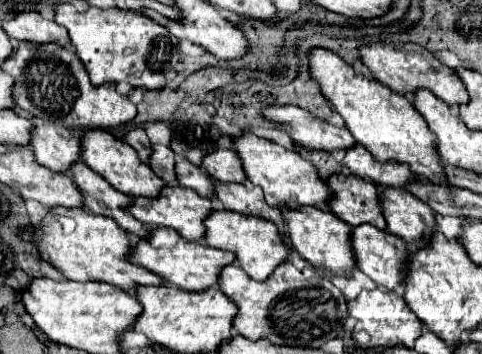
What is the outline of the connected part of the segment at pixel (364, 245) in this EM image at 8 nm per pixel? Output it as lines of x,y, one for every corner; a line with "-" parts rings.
360,224
350,234
350,246
352,246
354,258
356,258
358,270
362,270
366,276
370,276
380,288
394,290
398,284
402,284
402,272
404,272
404,264
408,260
408,248
400,236
390,234
388,230
374,228
370,224

